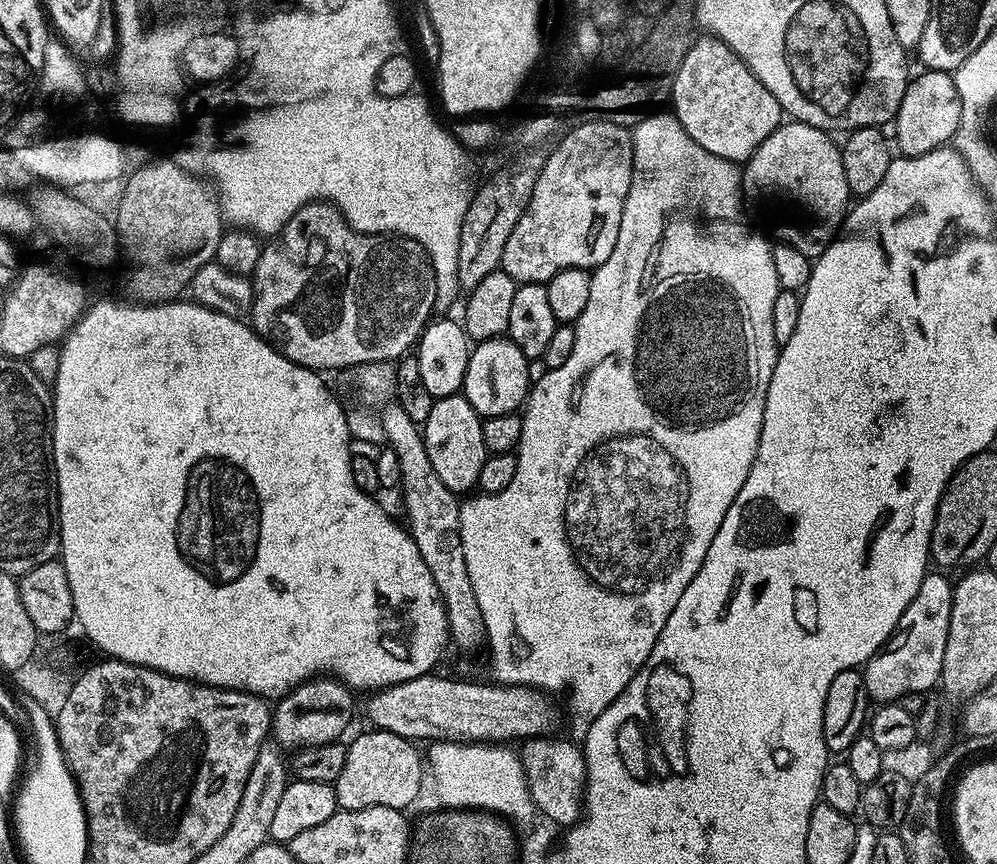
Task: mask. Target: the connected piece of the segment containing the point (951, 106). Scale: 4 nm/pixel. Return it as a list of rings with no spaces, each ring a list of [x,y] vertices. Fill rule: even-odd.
[[[920,70],[917,76],[915,73],[909,79],[906,94],[902,94],[902,106],[898,106],[896,111],[895,147],[902,156],[921,156],[927,152],[935,152],[951,141],[963,121],[962,102],[958,98],[955,75],[951,72]]]

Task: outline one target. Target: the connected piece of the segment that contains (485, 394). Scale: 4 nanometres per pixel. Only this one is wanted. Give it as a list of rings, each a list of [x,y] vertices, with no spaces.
[[[497,338],[479,341],[468,354],[462,394],[481,418],[516,412],[530,396],[527,366],[528,360],[522,354],[522,350],[514,346],[512,340]]]

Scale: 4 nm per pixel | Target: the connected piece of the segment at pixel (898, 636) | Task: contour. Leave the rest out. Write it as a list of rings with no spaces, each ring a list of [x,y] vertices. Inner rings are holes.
[[[940,570],[929,571],[928,575],[922,578],[922,586],[918,586],[918,594],[914,594],[914,602],[910,602],[910,606],[906,606],[906,610],[902,614],[902,618],[898,618],[898,626],[892,631],[892,636],[887,642],[884,643],[884,647],[876,653],[875,656],[871,656],[868,659],[868,663],[863,665],[862,671],[864,673],[864,681],[866,682],[866,690],[869,697],[876,702],[896,702],[900,695],[910,694],[911,691],[923,692],[925,694],[931,693],[930,690],[934,689],[940,683],[940,671],[942,670],[942,654],[946,654],[946,638],[948,637],[948,631],[950,630],[950,610],[952,609],[952,590],[954,587],[953,581],[947,580],[945,573]]]

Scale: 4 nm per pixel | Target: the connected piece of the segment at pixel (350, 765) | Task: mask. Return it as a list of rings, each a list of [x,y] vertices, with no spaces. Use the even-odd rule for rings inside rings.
[[[367,730],[347,745],[346,766],[335,782],[336,802],[343,810],[366,810],[366,806],[390,806],[401,810],[416,800],[420,783],[426,780],[422,752],[415,743],[398,734]]]

